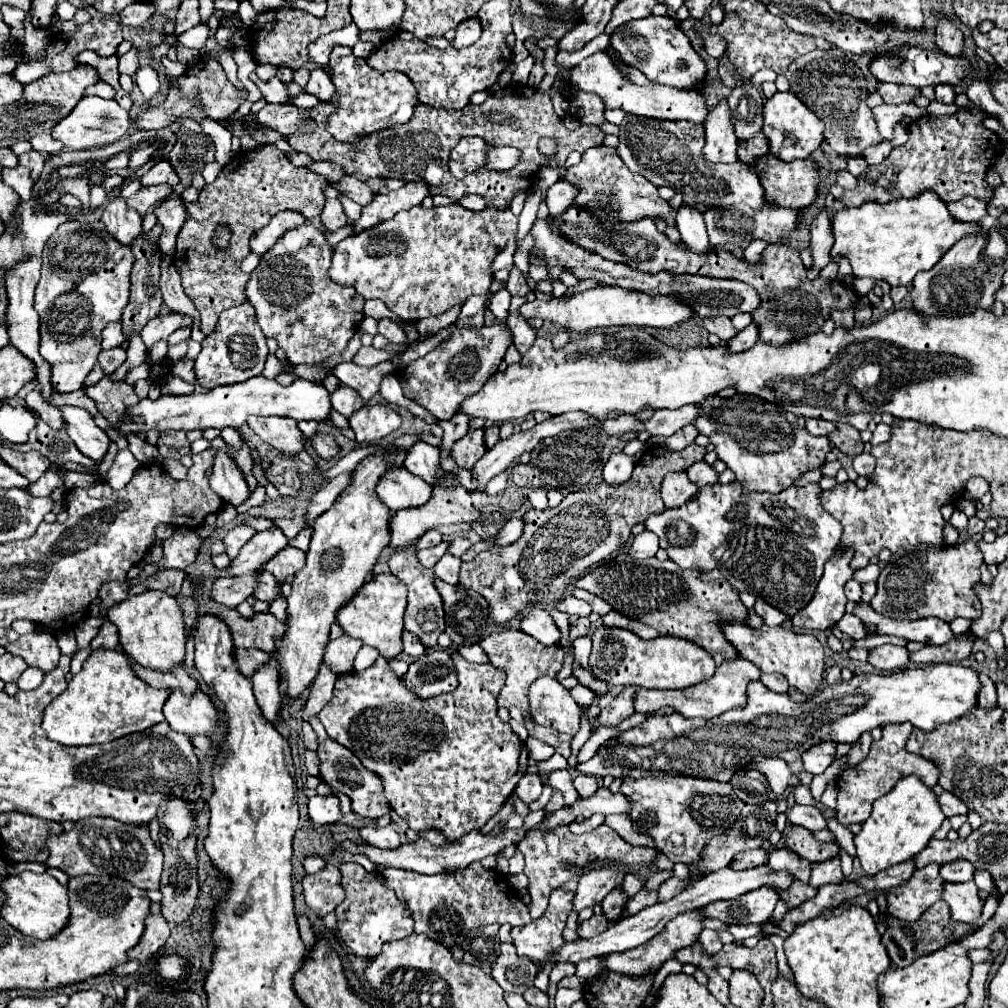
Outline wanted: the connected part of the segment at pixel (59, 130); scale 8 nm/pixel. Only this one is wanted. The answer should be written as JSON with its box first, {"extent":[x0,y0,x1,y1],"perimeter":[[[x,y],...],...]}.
{"extent":[51,97,131,149],"perimeter":[[[83,97],[79,105],[75,105],[75,109],[55,125],[51,135],[59,139],[67,149],[93,149],[123,139],[129,127],[131,127],[131,117],[125,109],[119,107],[115,99]]]}

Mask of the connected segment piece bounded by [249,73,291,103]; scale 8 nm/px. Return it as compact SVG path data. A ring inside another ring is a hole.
M251 73L249 79L259 87L259 91L263 93L263 99L265 99L267 103L291 103L285 85L283 85L277 77L273 77L273 79L269 79L269 81L263 83L255 73Z

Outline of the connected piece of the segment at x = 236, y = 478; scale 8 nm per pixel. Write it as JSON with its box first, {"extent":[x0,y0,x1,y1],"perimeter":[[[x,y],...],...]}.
{"extent":[209,437,247,507],"perimeter":[[[221,437],[209,441],[209,445],[211,445],[211,449],[215,449],[213,477],[211,477],[209,485],[225,503],[237,507],[247,499],[247,483],[243,479],[243,473],[231,459],[227,445]]]}

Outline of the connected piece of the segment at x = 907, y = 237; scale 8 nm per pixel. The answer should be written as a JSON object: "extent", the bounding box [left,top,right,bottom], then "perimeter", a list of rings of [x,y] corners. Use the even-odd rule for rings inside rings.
{"extent":[831,191,979,285],"perimeter":[[[925,191],[913,199],[843,207],[833,213],[831,229],[835,237],[831,261],[837,263],[839,257],[845,257],[855,277],[875,277],[889,285],[909,285],[919,271],[929,271],[959,239],[979,231],[975,223],[953,221],[947,205],[933,191]]]}

